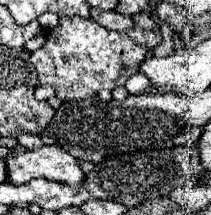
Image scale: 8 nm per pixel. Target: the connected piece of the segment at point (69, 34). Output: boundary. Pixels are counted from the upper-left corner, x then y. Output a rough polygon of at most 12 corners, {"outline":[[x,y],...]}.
{"outline":[[62,16],[30,54],[62,102],[108,102],[146,52],[92,18]]}

